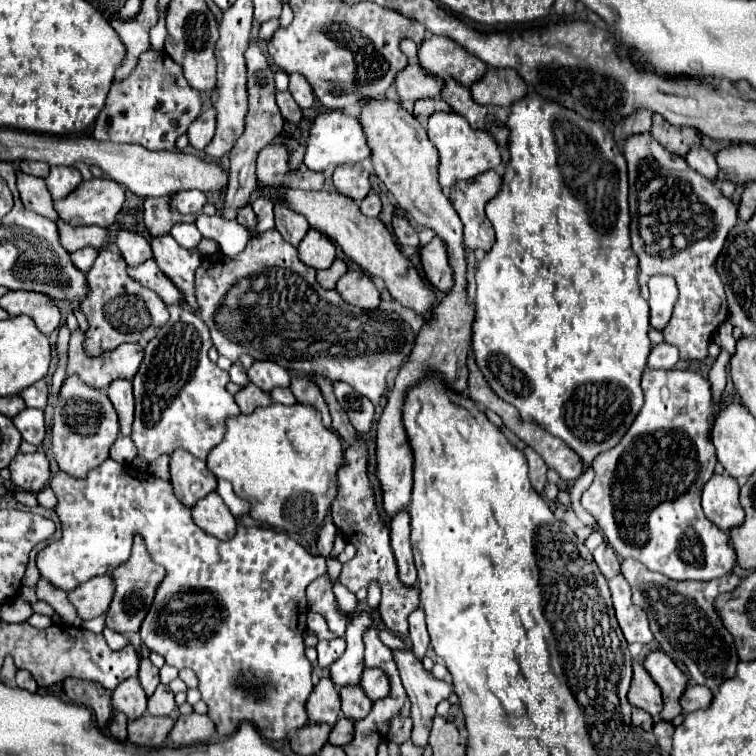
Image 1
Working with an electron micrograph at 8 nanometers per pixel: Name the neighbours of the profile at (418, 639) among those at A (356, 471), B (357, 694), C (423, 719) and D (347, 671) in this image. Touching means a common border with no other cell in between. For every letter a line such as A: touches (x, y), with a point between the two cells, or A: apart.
A: touches (408, 620)
B: apart
C: touches (415, 656)
D: apart

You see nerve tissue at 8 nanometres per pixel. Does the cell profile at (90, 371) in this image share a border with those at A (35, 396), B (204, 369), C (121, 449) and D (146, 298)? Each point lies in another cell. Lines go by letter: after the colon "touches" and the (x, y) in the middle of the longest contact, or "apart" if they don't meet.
A: apart
B: touches (139, 364)
C: apart
D: touches (122, 343)

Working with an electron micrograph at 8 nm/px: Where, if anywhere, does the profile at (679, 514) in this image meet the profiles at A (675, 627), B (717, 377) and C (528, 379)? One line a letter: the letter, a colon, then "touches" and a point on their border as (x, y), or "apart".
A: touches (672, 577)
B: touches (711, 391)
C: touches (633, 420)

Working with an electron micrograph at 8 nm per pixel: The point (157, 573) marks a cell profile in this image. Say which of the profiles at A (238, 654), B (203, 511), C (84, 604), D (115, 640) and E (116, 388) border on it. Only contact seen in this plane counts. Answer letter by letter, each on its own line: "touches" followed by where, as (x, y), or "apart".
A: touches (153, 561)
B: apart
C: touches (113, 592)
D: touches (116, 631)
E: apart

